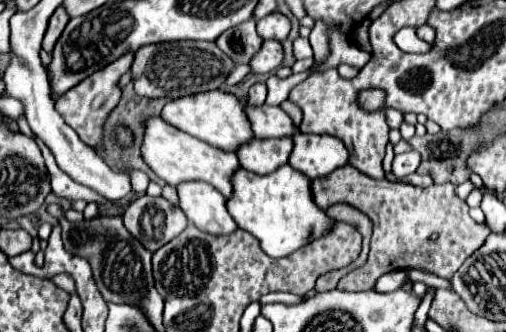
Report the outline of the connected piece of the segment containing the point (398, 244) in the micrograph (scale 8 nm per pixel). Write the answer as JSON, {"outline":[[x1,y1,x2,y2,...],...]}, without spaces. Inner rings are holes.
{"outline":[[351,164,337,168,329,176,315,178,311,182,311,190,315,202,323,210,343,200,357,206,373,220,373,238,367,262,343,276,337,288,349,292,371,290,379,276,409,266,423,268,441,278,451,278,489,236,489,228,485,224,477,224,469,216,469,206,455,194,455,188,455,184,433,184,429,188,419,188,413,184,391,182,387,178,373,180,363,176,363,172],[433,232,439,234,437,240,431,240]]}

